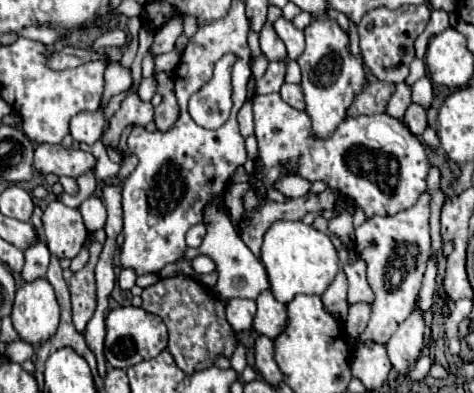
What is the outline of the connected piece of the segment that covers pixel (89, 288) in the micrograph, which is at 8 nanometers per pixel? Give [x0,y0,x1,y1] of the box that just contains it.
[69,242,103,334]

